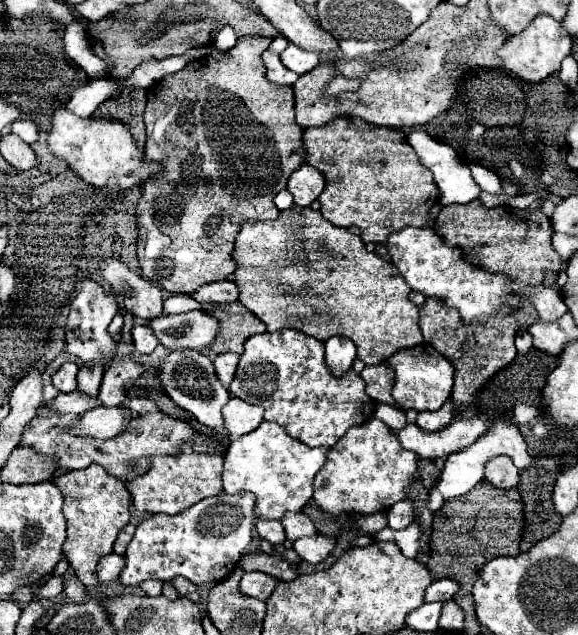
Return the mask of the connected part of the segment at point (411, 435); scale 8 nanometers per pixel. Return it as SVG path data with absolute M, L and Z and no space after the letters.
M454 420L442 430L422 432L416 424L408 424L398 430L398 440L404 450L416 452L420 458L444 458L452 452L460 452L470 446L482 432L486 432L486 420Z

